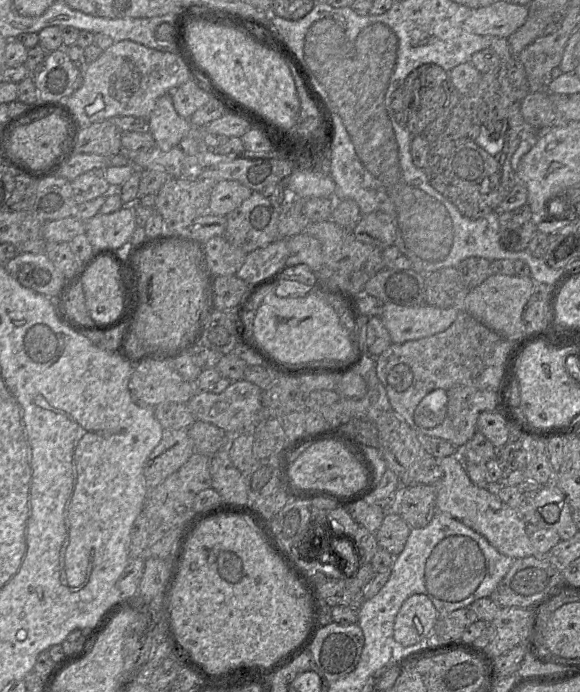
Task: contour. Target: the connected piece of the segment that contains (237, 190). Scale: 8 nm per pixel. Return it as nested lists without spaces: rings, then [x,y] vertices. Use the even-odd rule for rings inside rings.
[[[222,180],[212,186],[208,212],[226,216],[241,205],[252,190],[236,180]]]

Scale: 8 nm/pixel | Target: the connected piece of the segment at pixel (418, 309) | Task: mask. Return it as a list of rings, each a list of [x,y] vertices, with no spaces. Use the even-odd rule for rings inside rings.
[[[384,303],[380,318],[392,343],[417,340],[446,330],[458,316],[459,310],[439,308],[428,304],[400,306]]]

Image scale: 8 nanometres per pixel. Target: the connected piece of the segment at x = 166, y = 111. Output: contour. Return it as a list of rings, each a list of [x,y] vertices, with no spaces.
[[[171,93],[161,96],[147,118],[147,130],[152,134],[156,146],[169,151],[188,134],[194,127],[189,119],[181,117],[175,110]]]

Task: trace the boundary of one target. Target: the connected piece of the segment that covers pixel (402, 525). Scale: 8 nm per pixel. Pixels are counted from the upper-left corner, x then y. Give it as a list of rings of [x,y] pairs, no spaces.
[[[386,512],[380,528],[375,533],[378,546],[391,555],[399,555],[406,544],[410,526],[394,512]]]

